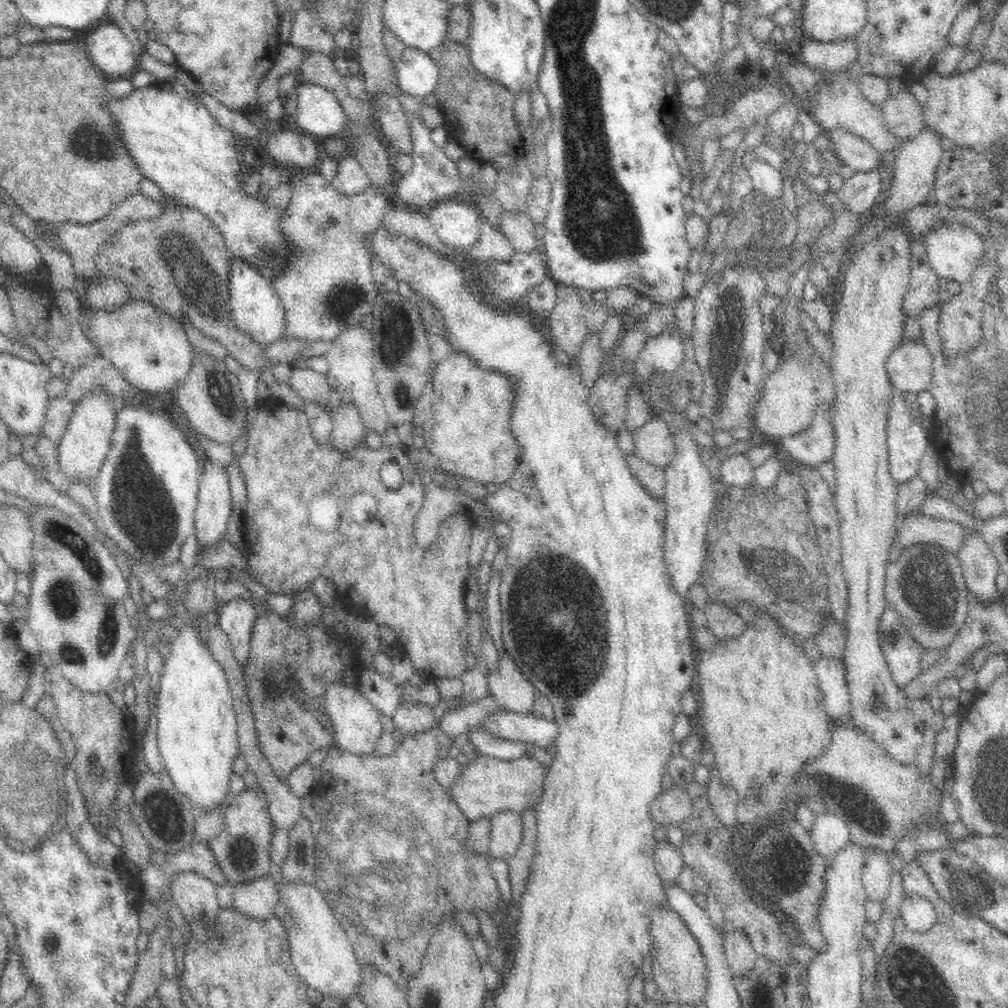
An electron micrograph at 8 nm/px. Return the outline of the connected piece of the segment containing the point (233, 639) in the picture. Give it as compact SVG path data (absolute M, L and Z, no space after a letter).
M236 598L225 605L218 622L229 638L235 659L241 668L246 668L252 652L252 630L258 610L243 598Z

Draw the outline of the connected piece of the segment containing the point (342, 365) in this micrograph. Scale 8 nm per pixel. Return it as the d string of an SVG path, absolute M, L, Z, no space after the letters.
M361 325L344 329L331 343L325 352L327 374L336 378L337 389L357 408L363 422L363 428L375 430L381 434L386 425L392 425L387 419L382 395L378 392L374 379L373 338Z

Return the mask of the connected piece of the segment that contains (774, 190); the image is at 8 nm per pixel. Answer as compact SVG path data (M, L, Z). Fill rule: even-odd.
M758 157L751 162L747 169L750 177L752 177L753 190L764 193L768 199L772 200L772 203L782 205L781 190L785 186L782 185L779 170L758 159Z

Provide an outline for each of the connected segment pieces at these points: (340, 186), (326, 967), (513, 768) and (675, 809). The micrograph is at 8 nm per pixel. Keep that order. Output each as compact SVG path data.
M348 154L340 158L338 168L339 173L331 182L336 192L342 196L358 196L368 190L369 178L354 155Z
M282 878L275 882L277 901L273 916L283 926L288 937L291 962L295 965L298 977L308 988L322 992L325 996L340 996L343 1000L354 997L353 992L360 980L360 964L355 958L352 946L344 933L344 928L335 919L326 896L316 884Z
M481 754L476 759L470 759L466 766L459 770L448 793L451 801L469 823L489 819L499 810L510 809L520 813L524 807L538 804L546 772L546 769L530 757L506 761Z
M673 785L669 791L663 792L651 802L649 806L651 819L660 826L678 825L691 813L691 802L692 799L689 798L684 787Z

